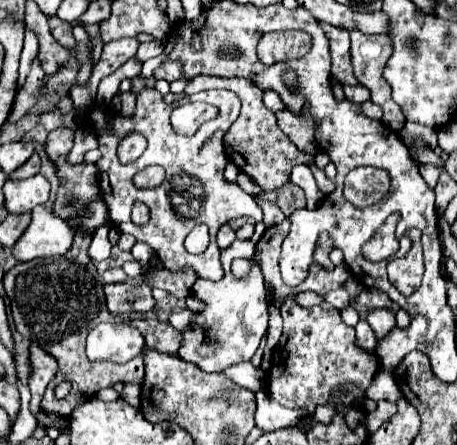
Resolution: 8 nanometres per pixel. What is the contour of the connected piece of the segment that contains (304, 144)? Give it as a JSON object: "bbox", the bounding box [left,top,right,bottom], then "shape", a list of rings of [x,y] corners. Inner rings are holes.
{"bbox":[278,106,316,154],"shape":[[[304,106],[304,116],[296,116],[290,110],[280,112],[278,114],[278,126],[298,146],[298,150],[302,150],[306,154],[314,154],[316,152],[314,124],[310,122],[308,106]]]}

